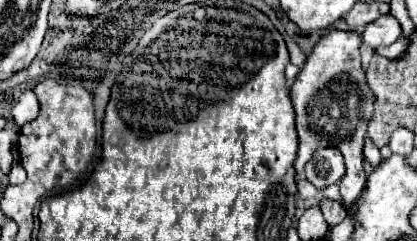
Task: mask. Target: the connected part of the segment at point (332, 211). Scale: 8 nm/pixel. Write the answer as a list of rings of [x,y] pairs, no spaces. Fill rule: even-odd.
[[[332,199],[320,201],[320,207],[322,207],[324,219],[326,219],[328,225],[336,225],[336,223],[340,223],[340,221],[346,217],[346,209],[344,209],[340,203],[332,201]]]

